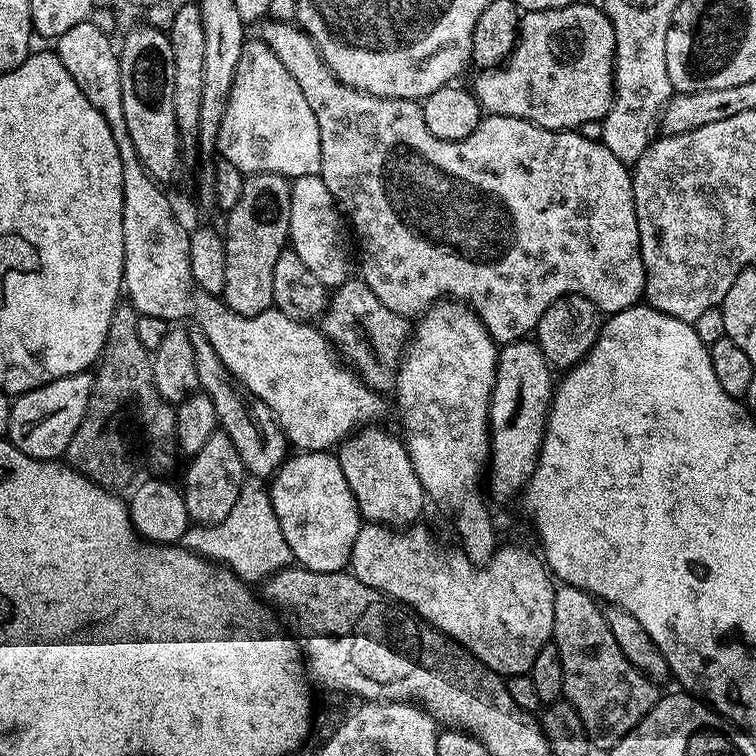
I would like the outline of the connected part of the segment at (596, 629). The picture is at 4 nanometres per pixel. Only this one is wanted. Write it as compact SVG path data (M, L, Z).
M569 584L556 588L552 635L562 654L562 666L564 667L563 699L572 704L574 710L578 712L578 717L582 720L593 749L613 748L656 705L657 685L650 677L643 676L639 668L634 667L626 658L626 654L622 654L618 642L614 642L614 634L610 634L610 626L606 622L601 605L580 588L575 588Z

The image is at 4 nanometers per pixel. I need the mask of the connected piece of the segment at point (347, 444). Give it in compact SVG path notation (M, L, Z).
M380 426L361 427L348 439L340 441L338 457L342 473L357 500L360 515L367 523L403 530L419 521L416 519L424 508L426 493L418 474L414 474L403 439L376 427Z

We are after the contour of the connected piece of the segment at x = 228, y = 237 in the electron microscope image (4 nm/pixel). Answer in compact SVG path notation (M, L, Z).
M254 172L245 179L241 197L234 208L226 212L228 221L225 222L224 228L222 227L226 246L226 286L222 299L228 307L235 308L242 316L262 314L265 305L261 302L267 301L272 295L274 262L278 262L278 254L286 251L286 245L289 243L291 193L292 185L289 177L269 172Z

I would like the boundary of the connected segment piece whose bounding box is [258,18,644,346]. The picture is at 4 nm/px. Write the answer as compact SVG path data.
M265 19L259 25L258 38L268 45L270 50L290 70L290 78L298 82L302 94L310 110L314 110L314 118L318 118L318 138L322 142L322 166L320 177L326 182L326 190L334 197L337 204L345 213L350 214L350 228L354 233L355 243L358 245L358 272L378 294L378 302L382 306L390 306L397 314L405 318L416 318L428 311L433 304L445 297L455 298L463 302L479 316L484 323L484 329L492 335L497 345L513 344L515 340L523 340L529 335L532 327L543 321L548 307L563 301L569 292L569 297L585 296L587 303L593 309L601 308L604 314L621 312L627 308L641 303L644 295L644 267L642 266L642 254L640 253L640 239L638 238L638 218L634 206L634 194L632 193L632 174L629 165L622 163L614 154L610 154L608 147L599 139L591 140L580 130L565 130L555 132L549 128L543 128L537 124L531 124L529 120L514 118L513 116L485 115L480 125L461 140L443 140L434 138L424 121L424 109L415 100L399 100L398 98L386 98L375 96L369 92L360 92L357 88L351 88L336 79L336 75L326 66L326 62L320 57L320 51L314 46L314 42L299 24L282 20Z

